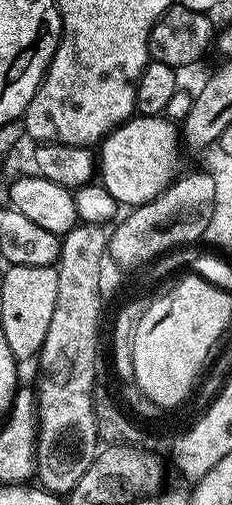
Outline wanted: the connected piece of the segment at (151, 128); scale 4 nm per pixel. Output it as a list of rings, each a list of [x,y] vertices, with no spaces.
[[[132,116],[111,131],[98,147],[97,174],[101,184],[107,189],[109,196],[113,196],[116,202],[124,207],[134,208],[152,202],[160,192],[171,185],[176,177],[175,164],[179,160],[179,146],[181,150],[181,134],[172,119],[166,116],[158,118]]]

